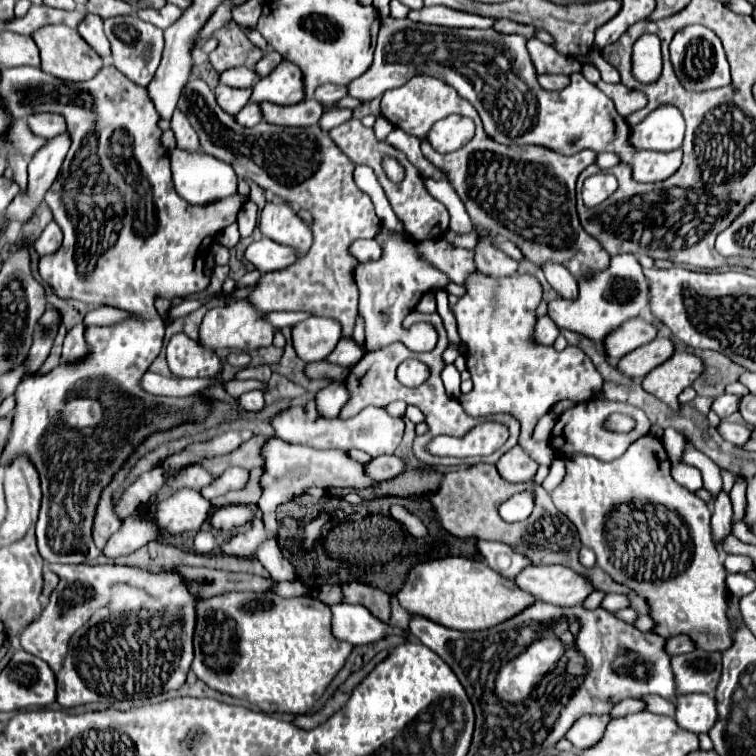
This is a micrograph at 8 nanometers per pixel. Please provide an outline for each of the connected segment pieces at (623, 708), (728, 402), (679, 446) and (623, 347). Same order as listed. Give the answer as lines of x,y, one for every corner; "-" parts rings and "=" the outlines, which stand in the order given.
623,699
619,701
613,709
611,709
611,717
621,717
621,715
629,715
629,713
637,713
643,711
643,703
637,699
=
725,393
725,395
721,395
721,397
717,397
713,401
711,411
715,411
723,419
723,417
729,417
731,413
737,411
737,403
739,403
739,397
737,395
727,395
=
667,428
664,431
662,442
671,463
681,463
681,451
685,445
683,435
673,428
=
635,317
635,319
629,319
625,321
623,325
617,327
617,331
611,331
607,337
605,337
605,357
611,365
615,365
623,355
627,355
629,351
649,343
655,339
657,335
657,325
655,323
649,323
641,317

